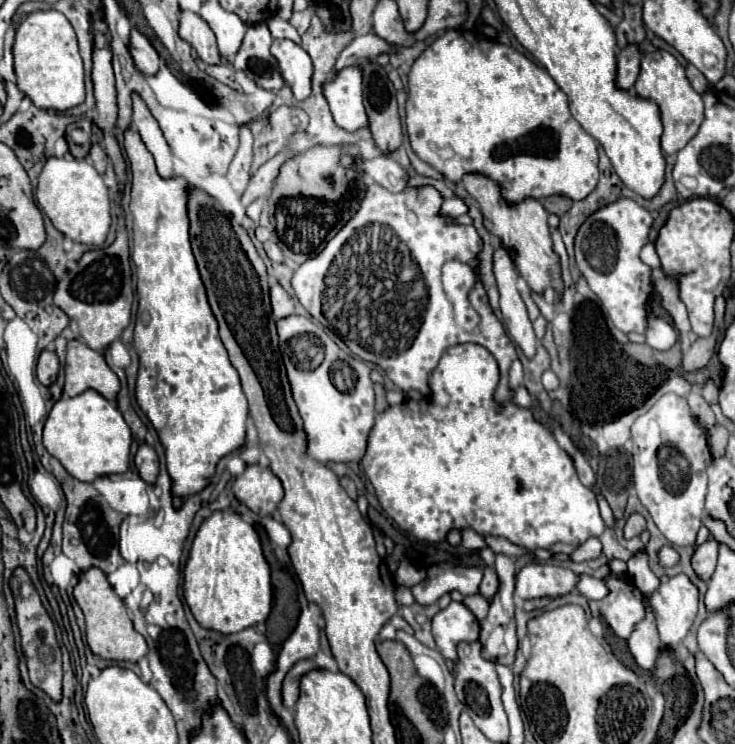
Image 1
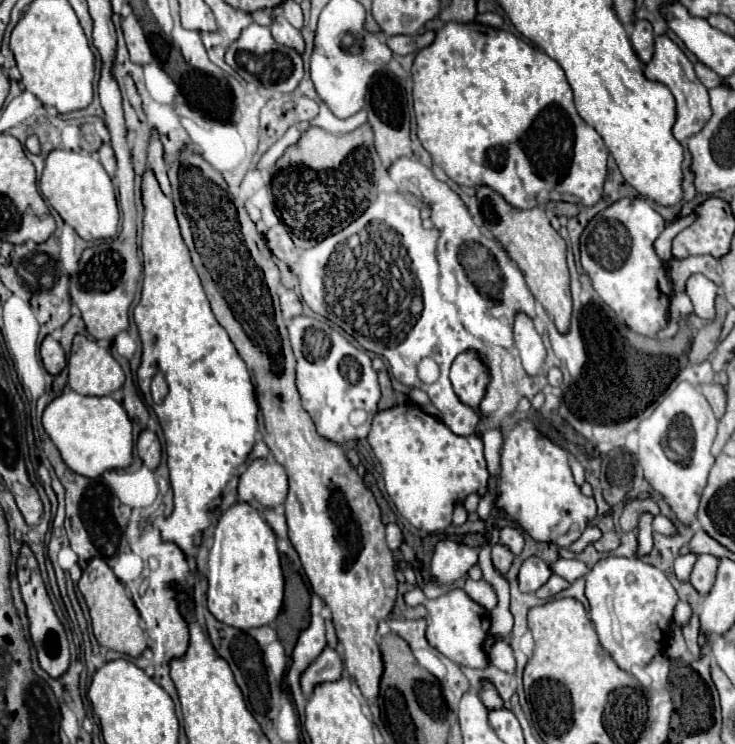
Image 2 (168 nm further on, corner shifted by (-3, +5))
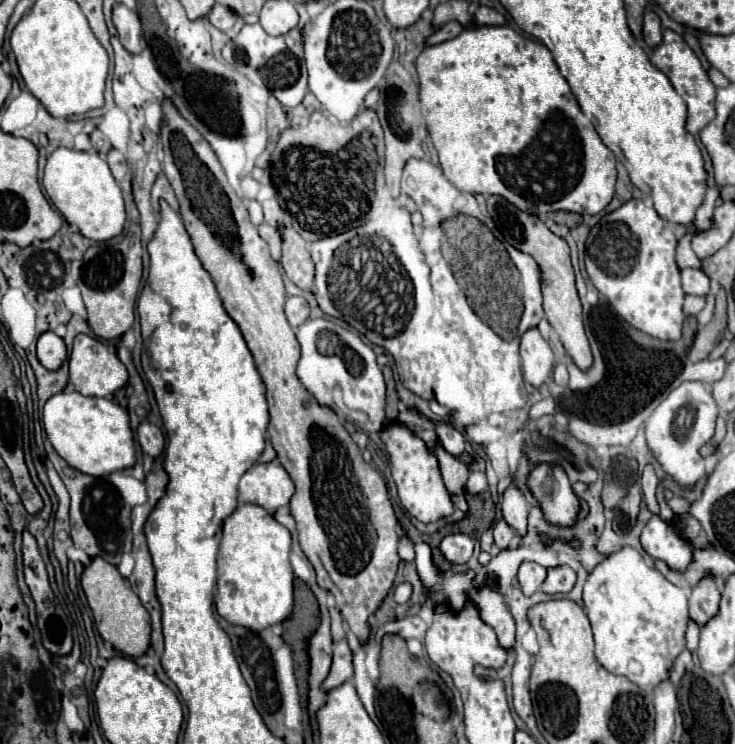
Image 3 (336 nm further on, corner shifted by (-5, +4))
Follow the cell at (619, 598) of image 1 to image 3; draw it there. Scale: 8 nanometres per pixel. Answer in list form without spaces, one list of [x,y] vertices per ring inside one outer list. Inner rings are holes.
[[[630,546],[610,554],[602,560],[590,574],[584,584],[584,606],[588,608],[588,618],[596,642],[598,662],[612,674],[622,674],[642,690],[652,692],[658,682],[668,678],[674,658],[684,650],[684,632],[688,622],[688,598],[684,588],[668,582],[656,568],[646,566],[644,558]]]

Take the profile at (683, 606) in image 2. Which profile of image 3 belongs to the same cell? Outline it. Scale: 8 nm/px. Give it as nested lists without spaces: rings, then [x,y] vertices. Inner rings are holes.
[[[690,618],[688,620],[688,630],[686,630],[686,648],[690,652],[694,652],[696,646],[698,646],[698,634],[700,634],[700,624]]]

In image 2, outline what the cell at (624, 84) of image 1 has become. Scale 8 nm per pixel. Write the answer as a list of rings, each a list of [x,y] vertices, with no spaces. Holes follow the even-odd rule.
[[[640,19],[634,23],[634,31],[630,35],[632,47],[638,53],[638,57],[648,63],[654,53],[654,35],[652,35],[652,23],[646,19]]]

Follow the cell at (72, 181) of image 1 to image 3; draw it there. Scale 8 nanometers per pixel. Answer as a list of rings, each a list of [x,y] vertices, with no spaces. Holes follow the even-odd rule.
[[[56,148],[48,156],[42,182],[48,198],[64,214],[66,222],[76,226],[82,236],[94,242],[104,242],[118,236],[124,230],[126,210],[120,186],[114,180],[106,160],[102,160],[100,156],[70,148]]]

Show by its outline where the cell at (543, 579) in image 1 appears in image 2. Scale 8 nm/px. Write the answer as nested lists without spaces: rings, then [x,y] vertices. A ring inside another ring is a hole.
[[[530,557],[522,563],[520,573],[518,573],[518,581],[520,581],[520,589],[524,593],[534,593],[538,591],[550,577],[550,567],[546,561],[538,559],[538,557]]]

